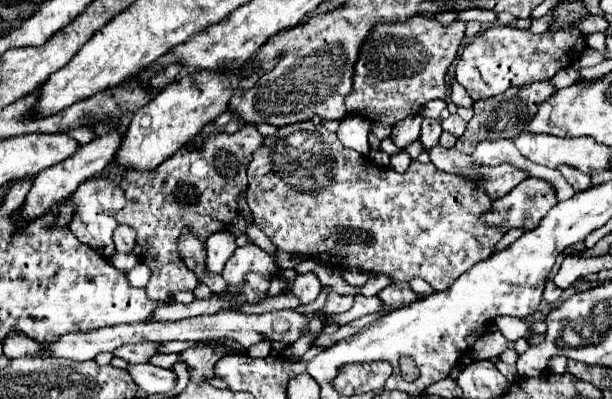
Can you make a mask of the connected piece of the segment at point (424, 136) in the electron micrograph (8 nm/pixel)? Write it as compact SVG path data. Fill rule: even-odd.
M423 117L423 123L421 123L421 135L419 135L419 141L423 143L425 149L431 149L433 145L439 143L439 135L441 135L441 125L435 121L435 119L429 119L429 117Z

